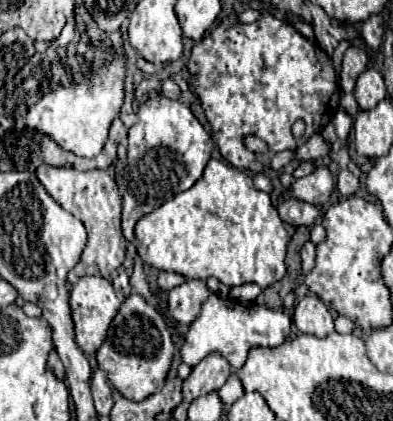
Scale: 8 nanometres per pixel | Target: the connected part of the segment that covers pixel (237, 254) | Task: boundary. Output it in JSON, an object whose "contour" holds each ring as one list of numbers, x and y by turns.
{"contour":[[209,160,203,176,189,190,173,196,157,210,145,214,135,226,135,236,137,242,147,250,145,262,149,266,177,272,185,278,207,280,209,276,215,276,227,286,255,282,261,288,267,288,285,276,285,250,289,244,289,234,277,214,277,208,271,204,267,192,261,192,253,186,251,176,227,166,223,160]]}

